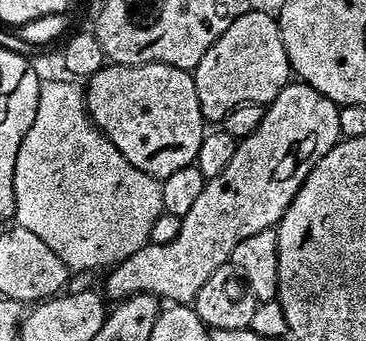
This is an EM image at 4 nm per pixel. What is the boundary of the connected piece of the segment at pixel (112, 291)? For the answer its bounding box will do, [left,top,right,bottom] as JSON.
[106,85,340,305]

